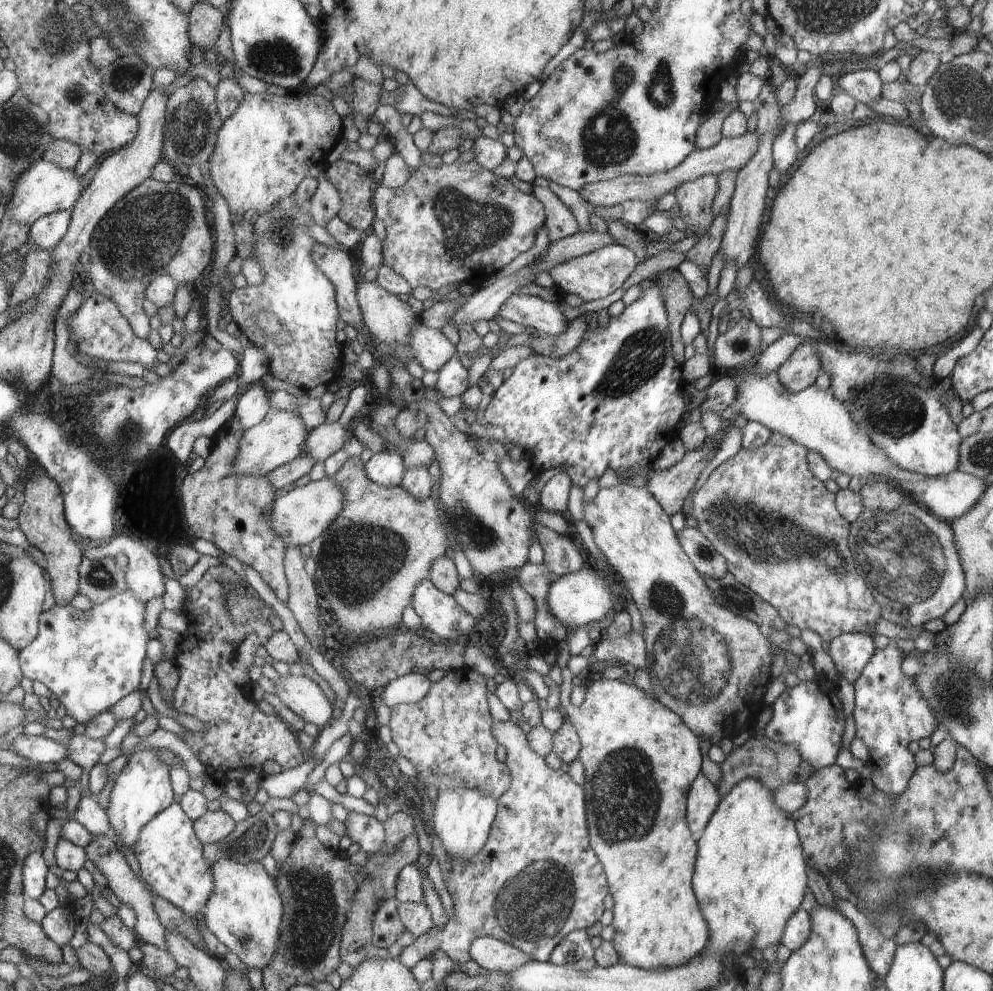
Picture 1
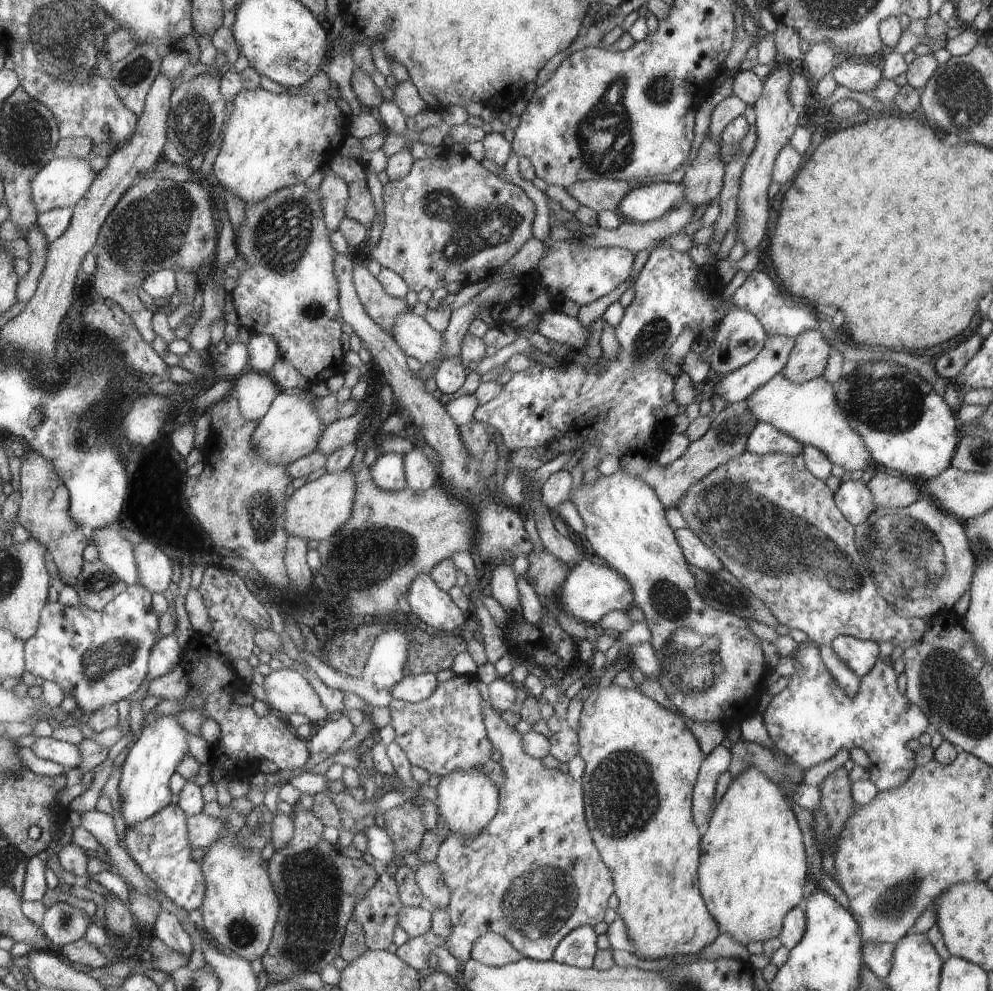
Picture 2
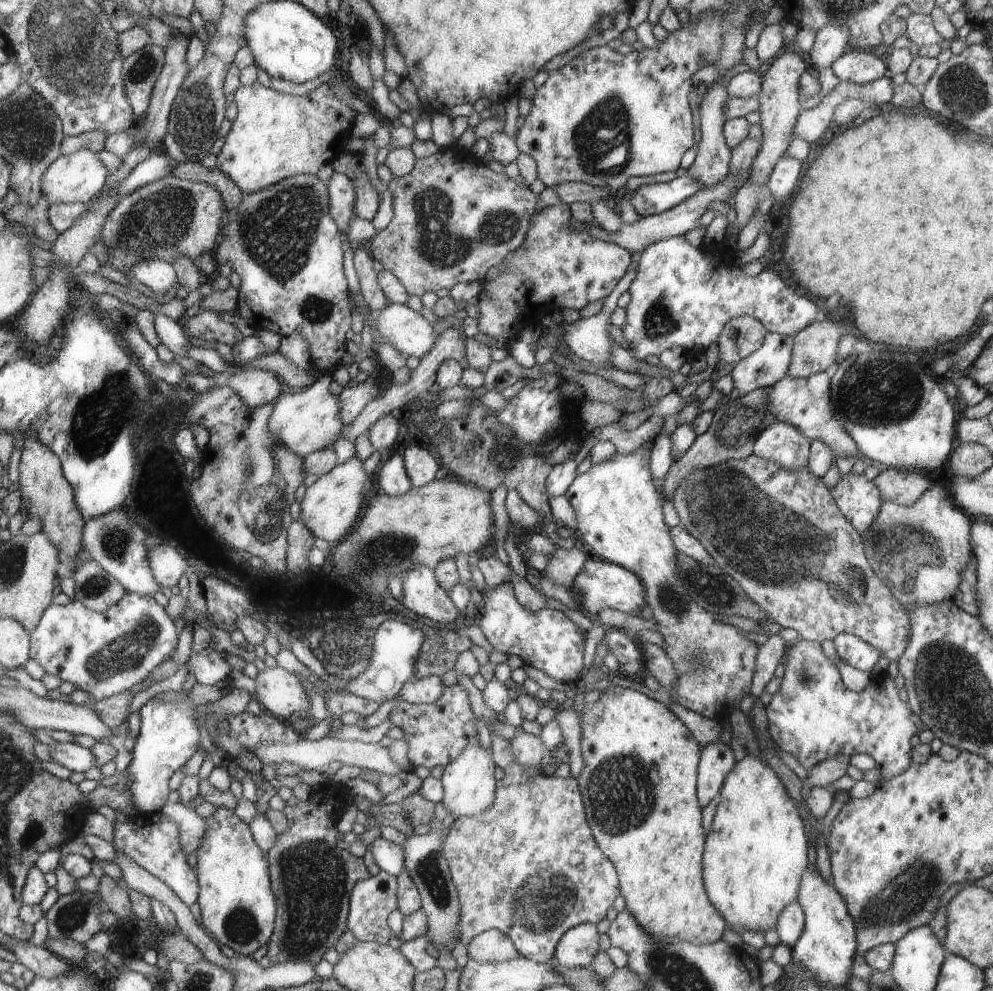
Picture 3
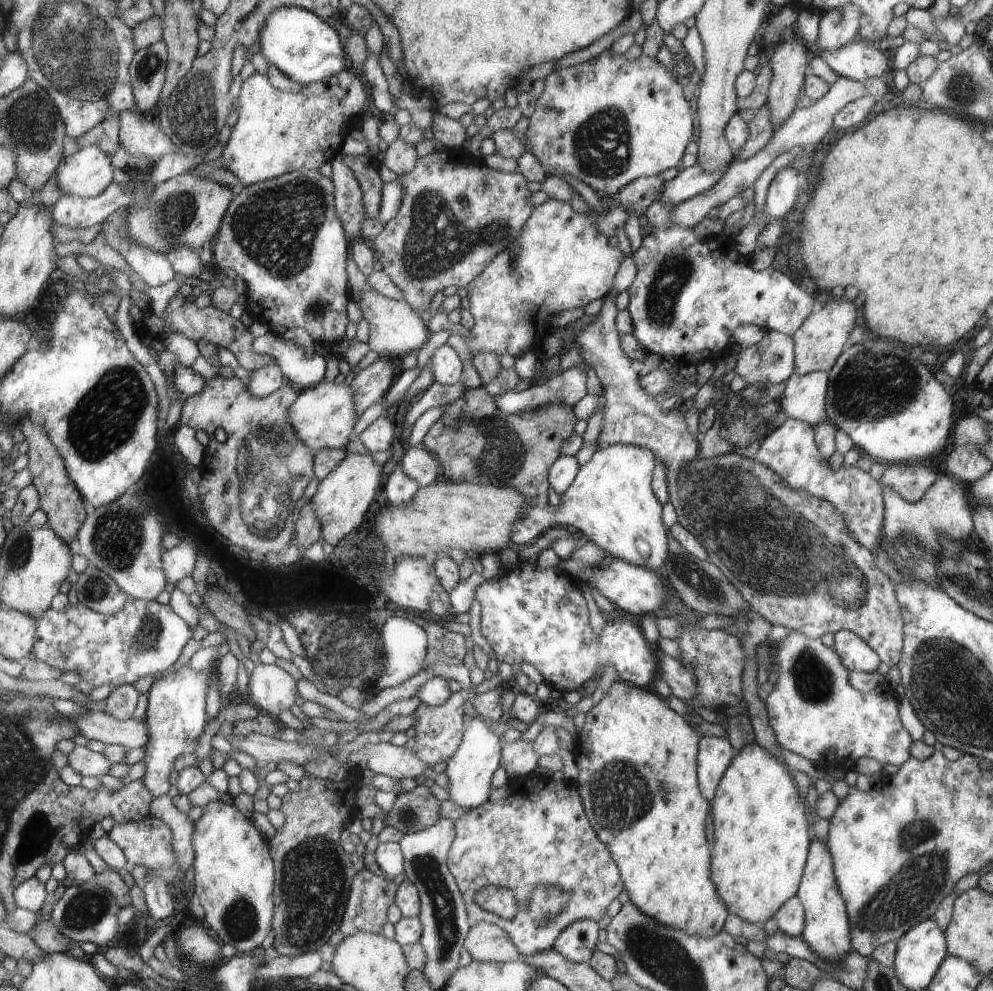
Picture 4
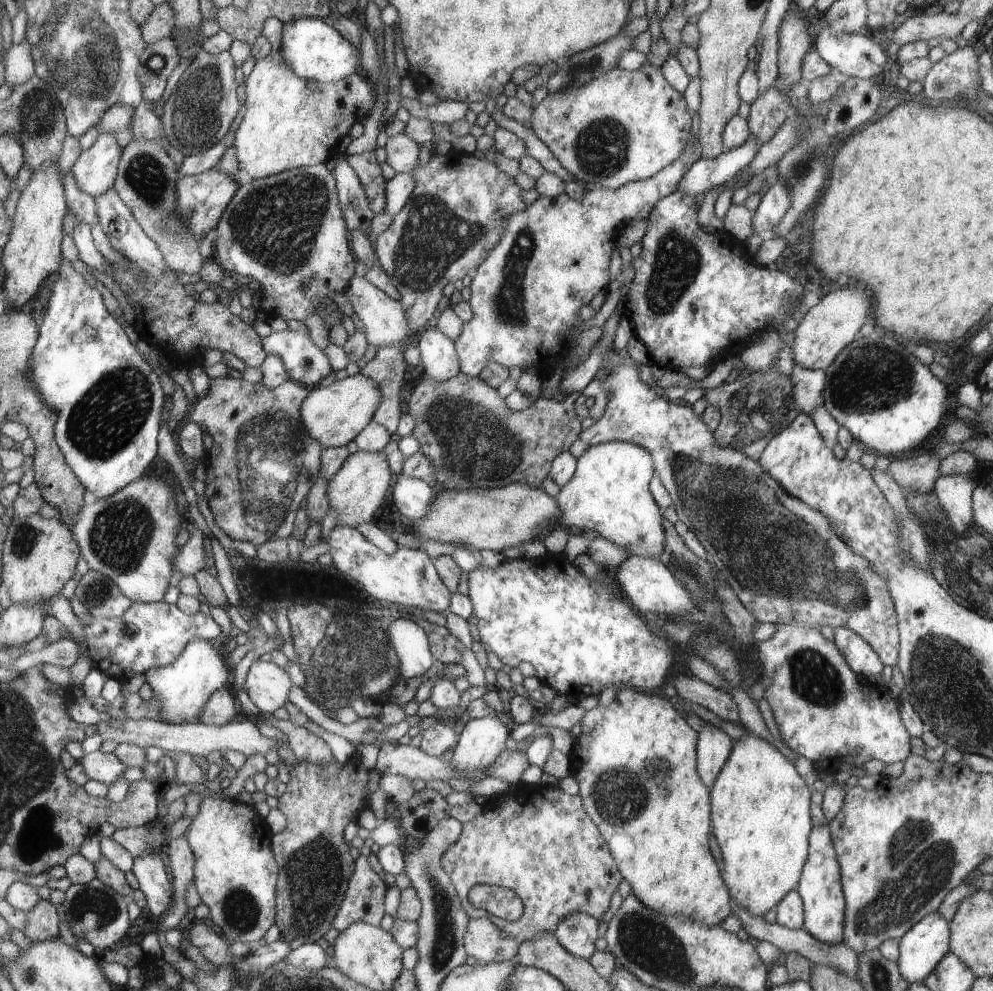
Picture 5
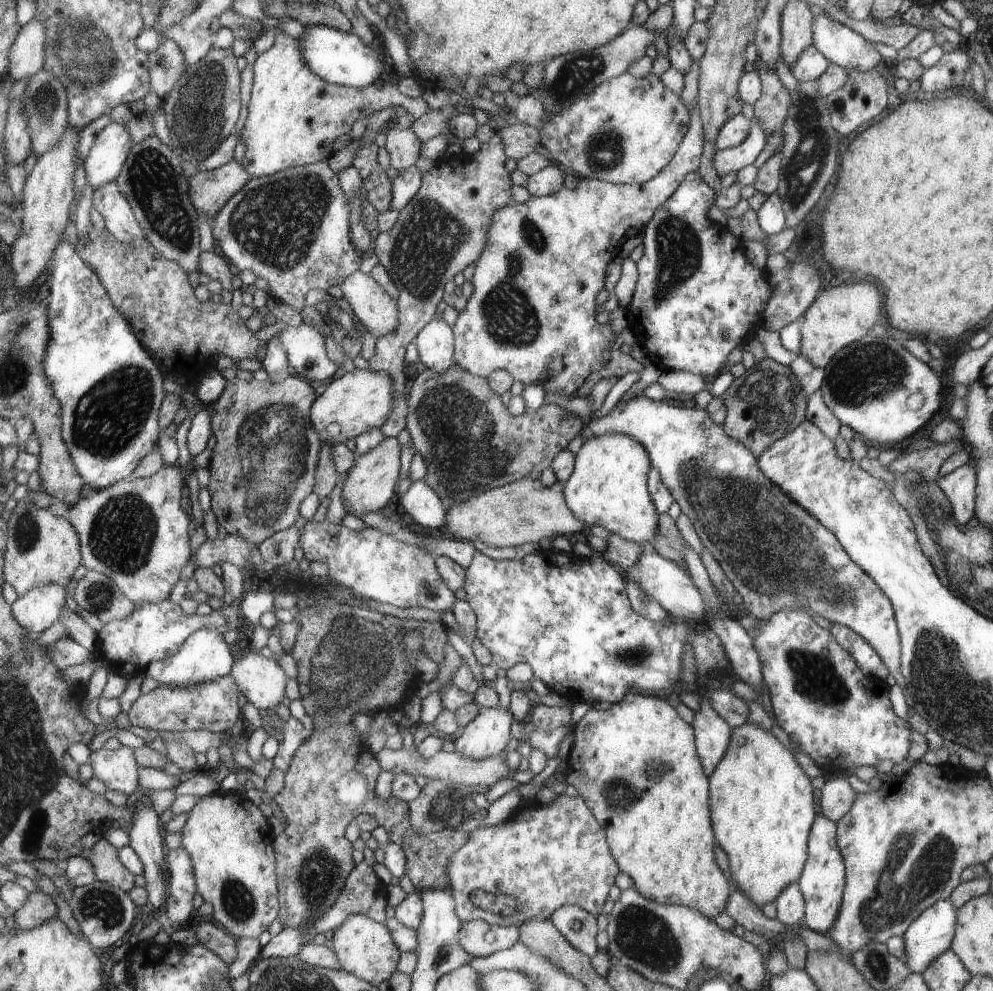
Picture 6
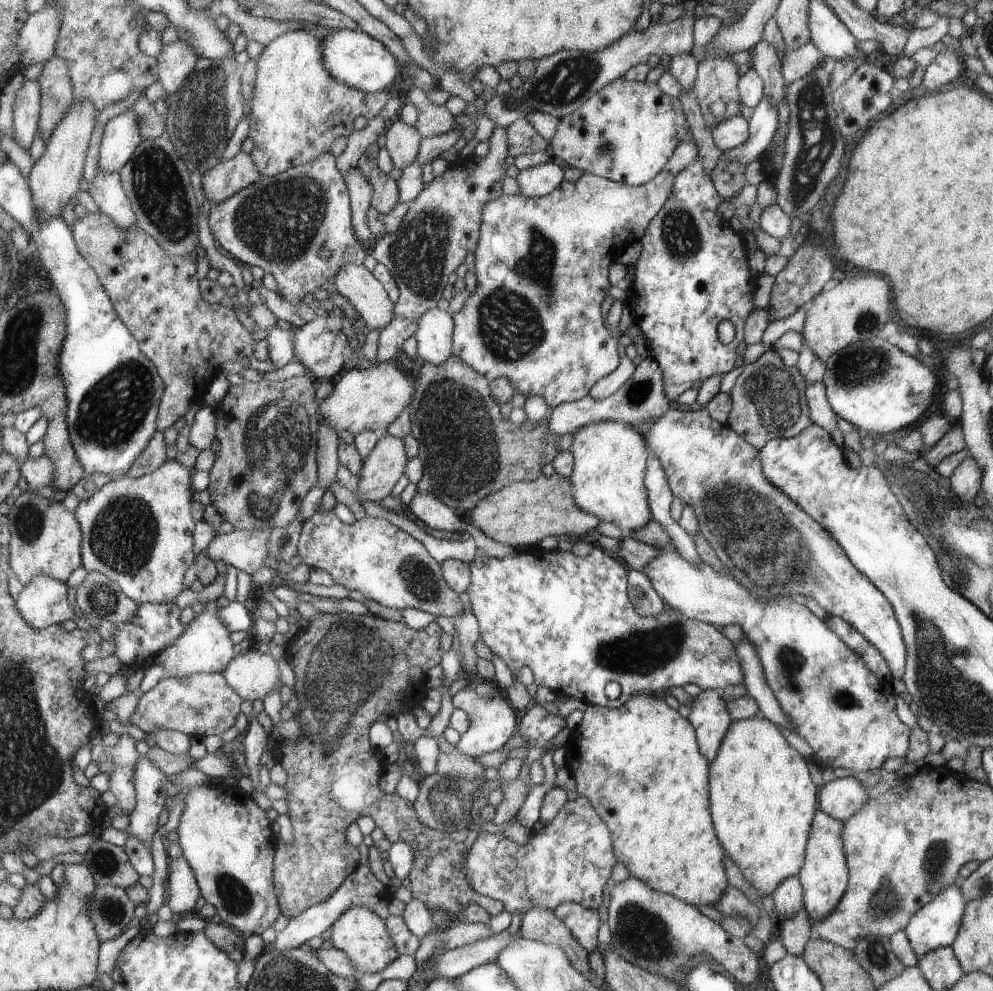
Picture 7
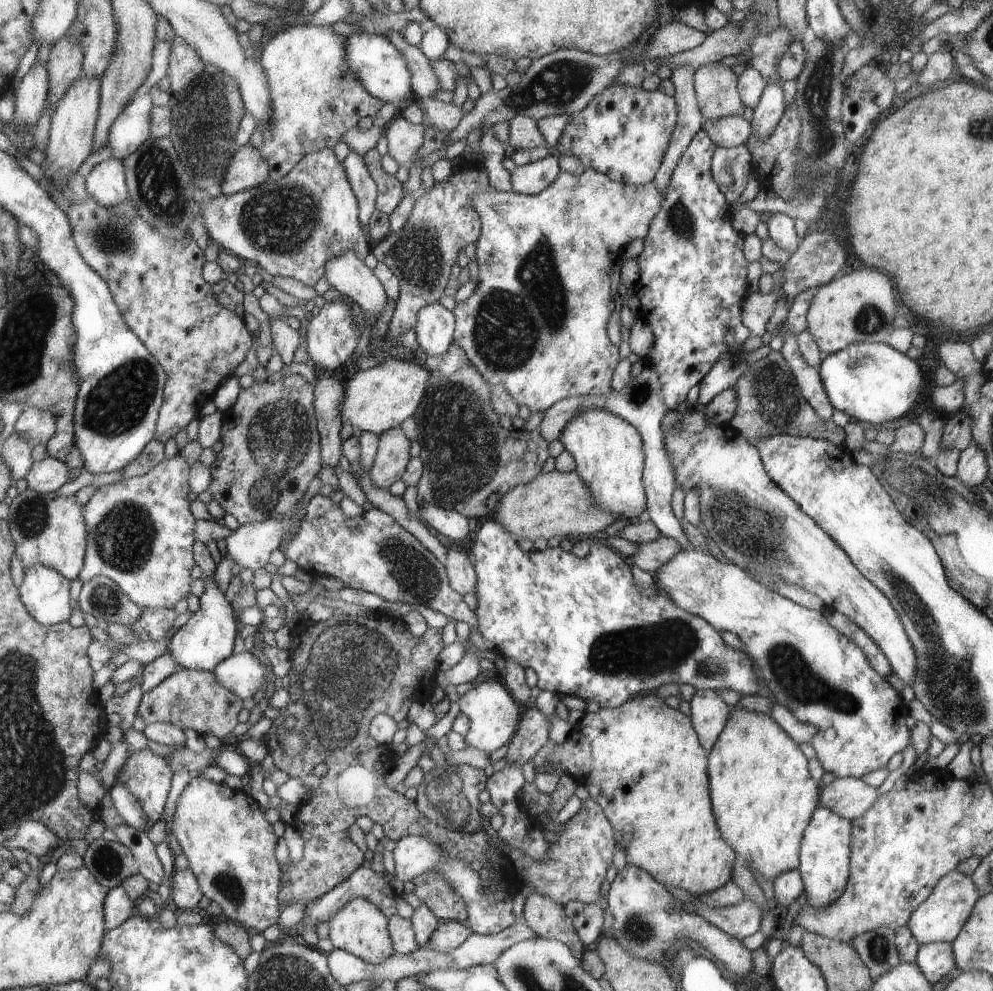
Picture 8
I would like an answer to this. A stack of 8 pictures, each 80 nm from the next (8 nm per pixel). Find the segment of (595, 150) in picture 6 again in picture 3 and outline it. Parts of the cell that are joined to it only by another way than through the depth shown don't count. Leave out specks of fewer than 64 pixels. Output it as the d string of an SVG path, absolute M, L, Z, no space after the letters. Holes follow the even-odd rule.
M709 7L699 13L696 23L692 21L681 22L681 25L673 31L668 31L668 37L657 42L656 48L644 47L642 50L633 50L628 54L616 52L604 45L592 47L576 58L573 58L558 70L550 72L548 78L538 86L535 96L531 101L531 109L524 117L524 124L520 126L515 136L520 153L532 157L537 164L537 177L544 182L546 187L554 187L561 183L580 181L599 187L610 187L615 192L626 184L628 178L644 178L654 176L662 172L677 171L680 168L680 160L688 148L694 146L694 118L692 118L692 106L690 106L690 92L692 92L692 76L700 70L700 60L706 58L706 62L714 63L721 56L723 50L723 24L714 16L715 12Z

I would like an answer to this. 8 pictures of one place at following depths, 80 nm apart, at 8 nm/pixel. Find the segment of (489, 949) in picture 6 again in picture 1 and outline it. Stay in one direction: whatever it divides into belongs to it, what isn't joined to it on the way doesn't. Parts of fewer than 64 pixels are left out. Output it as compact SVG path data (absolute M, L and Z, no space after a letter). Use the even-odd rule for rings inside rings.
M494 937L475 938L470 943L469 956L482 969L501 970L505 973L533 960L529 954Z

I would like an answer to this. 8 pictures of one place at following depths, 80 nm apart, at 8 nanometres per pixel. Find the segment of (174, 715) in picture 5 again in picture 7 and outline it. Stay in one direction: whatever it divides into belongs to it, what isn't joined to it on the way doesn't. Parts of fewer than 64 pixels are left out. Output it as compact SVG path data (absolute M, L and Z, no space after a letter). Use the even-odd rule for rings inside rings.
M208 601L204 603L205 611L202 614L198 614L188 624L186 632L182 634L181 638L169 649L156 654L153 664L158 664L166 670L168 677L172 676L190 676L190 674L198 673L220 673L228 662L234 658L236 652L234 652L234 644L230 639L232 631L226 628L226 622L222 622L222 607L218 606L218 601Z

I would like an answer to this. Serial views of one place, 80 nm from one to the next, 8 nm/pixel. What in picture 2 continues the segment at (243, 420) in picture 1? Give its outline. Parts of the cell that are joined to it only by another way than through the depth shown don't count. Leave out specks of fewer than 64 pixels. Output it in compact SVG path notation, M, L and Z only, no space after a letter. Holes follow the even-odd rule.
M248 369L231 381L234 386L232 392L244 418L253 423L258 423L268 412L272 401L281 391L271 376Z

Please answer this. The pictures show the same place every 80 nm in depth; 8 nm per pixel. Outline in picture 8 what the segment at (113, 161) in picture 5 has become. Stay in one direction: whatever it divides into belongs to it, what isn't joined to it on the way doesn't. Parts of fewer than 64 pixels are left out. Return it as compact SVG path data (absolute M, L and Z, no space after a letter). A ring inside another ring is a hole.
M150 92L131 102L129 108L113 126L108 148L116 160L124 161L149 141L150 126L153 124L154 104Z

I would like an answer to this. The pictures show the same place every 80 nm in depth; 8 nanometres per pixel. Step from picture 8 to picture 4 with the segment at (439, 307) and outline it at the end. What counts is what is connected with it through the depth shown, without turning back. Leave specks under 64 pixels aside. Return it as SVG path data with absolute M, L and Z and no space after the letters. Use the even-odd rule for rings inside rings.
M448 344L438 348L429 358L428 363L436 382L448 385L462 382L462 362L456 351Z

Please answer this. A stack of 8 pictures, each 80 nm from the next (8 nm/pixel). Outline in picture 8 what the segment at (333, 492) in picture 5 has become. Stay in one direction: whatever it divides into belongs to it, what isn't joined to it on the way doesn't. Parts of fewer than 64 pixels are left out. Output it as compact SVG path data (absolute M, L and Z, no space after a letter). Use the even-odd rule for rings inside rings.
M402 428L391 429L379 436L378 452L370 478L379 490L389 490L392 484L402 479L411 460L412 440Z

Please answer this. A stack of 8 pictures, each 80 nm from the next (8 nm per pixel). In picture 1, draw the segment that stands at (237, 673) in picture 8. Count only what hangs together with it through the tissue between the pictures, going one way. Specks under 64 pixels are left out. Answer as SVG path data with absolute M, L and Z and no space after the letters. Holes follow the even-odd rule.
M291 675L287 678L280 676L278 681L274 681L276 695L290 710L301 716L305 722L312 722L321 728L326 727L332 718L332 706L330 700L326 702L326 694L320 690L320 686L315 681L306 676L297 677Z

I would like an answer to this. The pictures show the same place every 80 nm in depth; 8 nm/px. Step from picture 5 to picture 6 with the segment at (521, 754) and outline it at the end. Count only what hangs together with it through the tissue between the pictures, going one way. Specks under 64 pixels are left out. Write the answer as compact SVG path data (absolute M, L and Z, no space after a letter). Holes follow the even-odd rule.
M384 747L380 752L377 752L377 761L379 762L382 770L389 770L395 775L406 773L412 776L424 776L430 780L440 780L451 782L452 784L464 784L464 786L476 786L476 784L486 784L492 786L498 780L515 776L515 770L508 766L507 760L500 755L488 757L481 761L473 761L461 757L456 751L447 753L443 750L438 751L431 757L425 757L420 751L413 748L390 749Z

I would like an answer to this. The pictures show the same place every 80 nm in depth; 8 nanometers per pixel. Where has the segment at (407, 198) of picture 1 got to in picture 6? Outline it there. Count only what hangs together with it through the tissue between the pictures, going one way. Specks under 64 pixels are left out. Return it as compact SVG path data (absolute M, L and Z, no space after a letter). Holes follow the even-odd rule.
M495 134L481 144L476 154L462 152L455 157L444 156L428 172L420 172L421 185L414 198L399 212L396 222L390 230L381 232L374 240L372 254L378 256L379 263L386 268L388 274L399 288L397 307L399 312L398 328L376 341L375 354L369 360L368 370L382 375L390 375L396 380L397 400L392 413L386 417L381 426L386 437L397 437L400 431L407 426L409 412L406 401L406 376L404 375L404 353L410 342L413 342L418 333L433 320L438 304L445 298L444 285L452 280L456 274L462 274L465 268L475 263L489 245L490 225L493 225L494 215L505 206L514 202L512 199L512 181L506 170L504 140Z

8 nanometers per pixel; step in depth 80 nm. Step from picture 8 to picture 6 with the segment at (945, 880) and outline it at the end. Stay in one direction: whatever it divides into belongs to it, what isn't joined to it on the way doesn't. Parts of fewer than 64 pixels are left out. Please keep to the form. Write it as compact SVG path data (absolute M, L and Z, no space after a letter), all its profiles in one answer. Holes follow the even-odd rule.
M944 899L927 908L901 936L905 951L902 960L912 973L922 974L939 954L951 948L957 908Z

